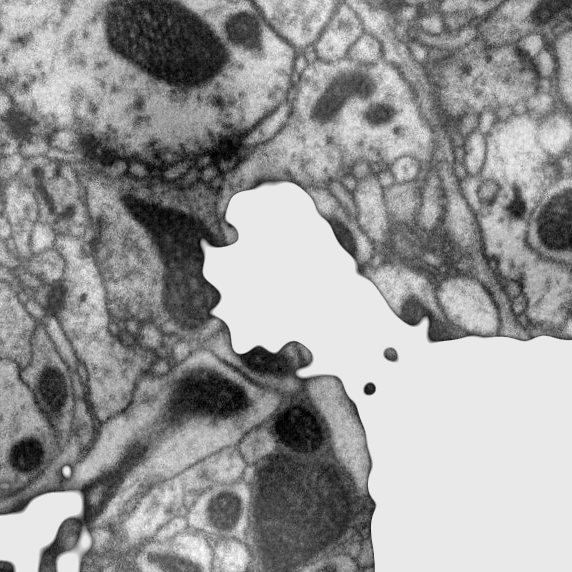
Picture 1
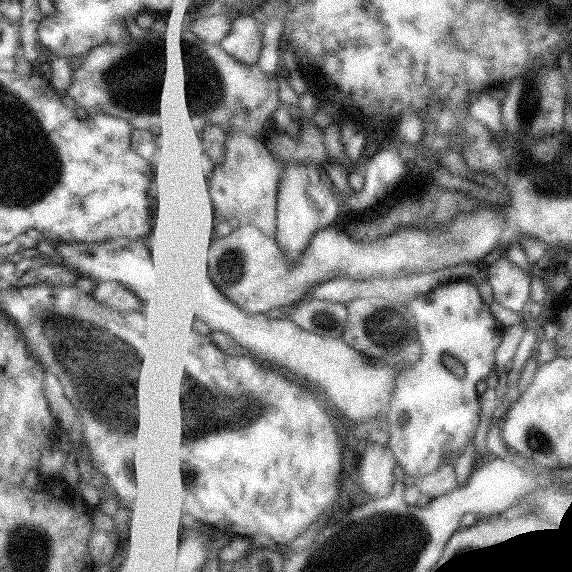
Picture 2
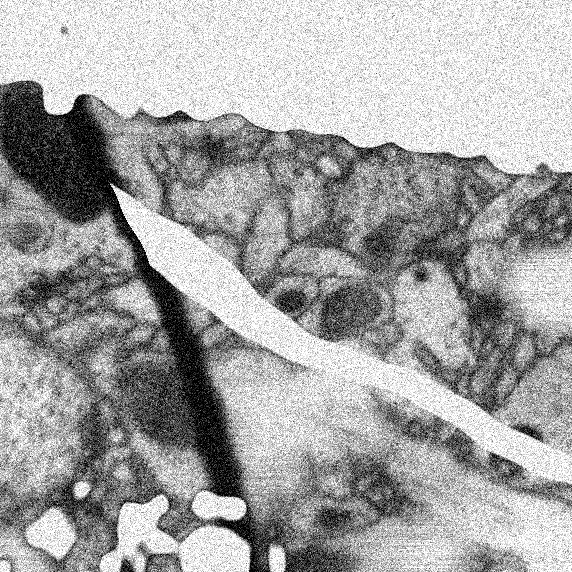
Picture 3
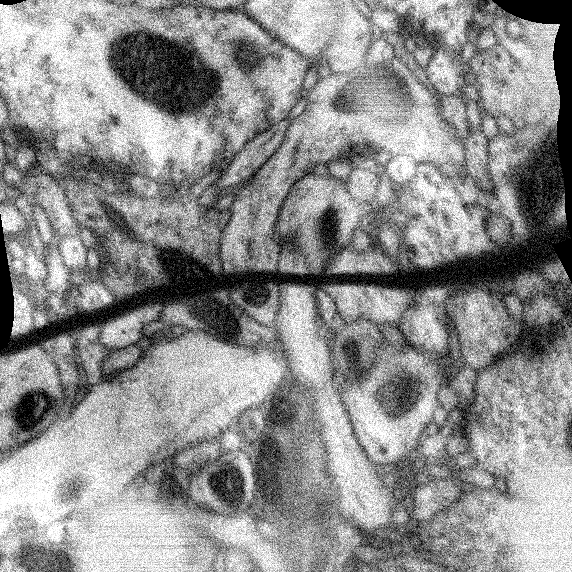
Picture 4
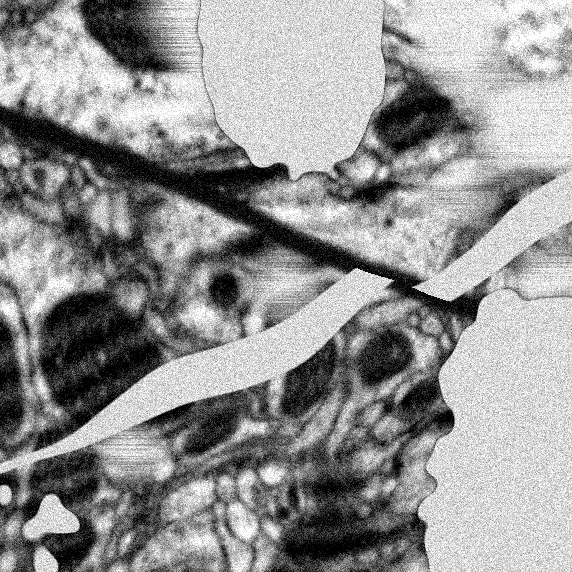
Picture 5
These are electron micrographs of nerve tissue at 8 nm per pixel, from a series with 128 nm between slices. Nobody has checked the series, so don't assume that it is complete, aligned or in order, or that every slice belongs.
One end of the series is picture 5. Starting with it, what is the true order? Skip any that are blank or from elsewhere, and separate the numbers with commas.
5, 1, 4, 3, 2

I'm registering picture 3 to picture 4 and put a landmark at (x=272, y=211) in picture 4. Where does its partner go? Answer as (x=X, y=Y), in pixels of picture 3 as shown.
(x=291, y=197)

